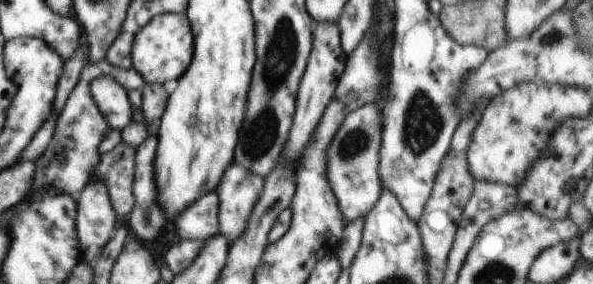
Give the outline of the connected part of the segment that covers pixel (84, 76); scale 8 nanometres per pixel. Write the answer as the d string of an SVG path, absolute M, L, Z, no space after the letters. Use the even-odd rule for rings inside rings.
M87 46L85 48L83 72L81 72L77 86L69 94L67 104L65 104L59 120L57 120L55 138L49 144L47 152L43 154L43 158L37 160L33 192L37 192L43 186L53 186L57 190L69 190L69 194L73 196L73 199L77 200L85 186L88 186L94 171L100 164L99 146L111 129L104 116L101 115L95 100L93 100L93 94L91 94L91 82L99 78L99 76L111 76L113 79L124 82L127 92L129 90L141 90L146 84L141 78L141 74L137 74L137 70L133 70L133 68L123 70L123 68L109 65L109 62L106 62L105 59L91 64L89 62L89 46Z

